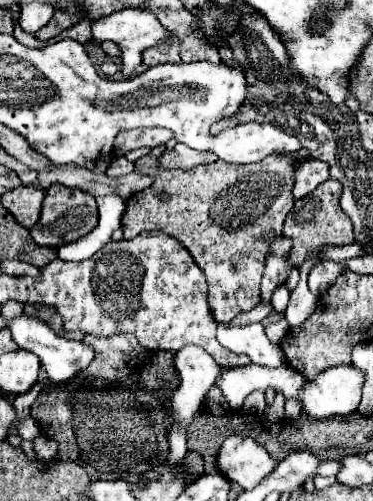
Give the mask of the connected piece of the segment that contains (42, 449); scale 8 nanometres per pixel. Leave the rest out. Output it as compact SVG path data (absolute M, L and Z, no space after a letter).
M39 434L39 436L35 436L35 438L31 440L31 444L33 444L33 450L35 450L35 454L39 456L39 460L53 460L55 454L57 454L57 444L55 444L55 440L49 438L49 436Z

